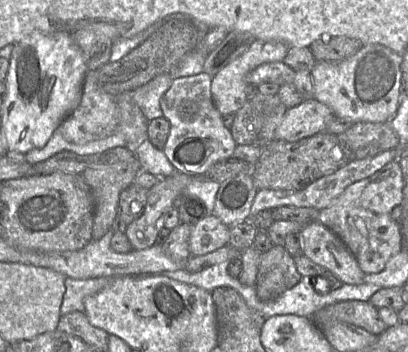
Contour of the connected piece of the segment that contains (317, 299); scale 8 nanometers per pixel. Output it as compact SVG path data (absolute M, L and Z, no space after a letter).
M302 276L294 287L272 300L273 302L256 306L256 311L265 319L289 314L310 318L317 310L337 302L369 301L381 289L380 286L368 282L360 285L342 284L337 289L330 289L317 284L315 279Z

